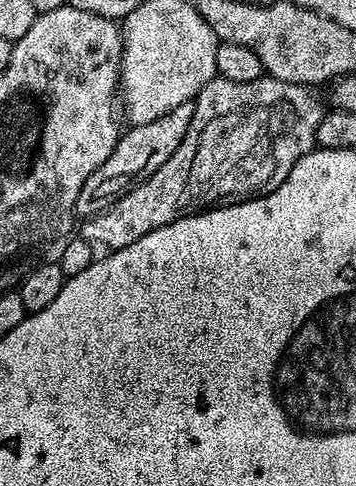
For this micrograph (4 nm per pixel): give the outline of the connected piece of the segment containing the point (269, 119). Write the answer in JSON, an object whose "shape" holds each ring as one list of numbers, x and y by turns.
{"shape":[[215,76,193,101,192,120,188,124,188,132,184,132,184,140,180,140,180,148,176,148,176,152,172,152,172,156,168,156,168,160,164,160,148,180,120,196,120,200,109,208,91,218,82,218,80,237,95,247,103,246,106,252,128,248,128,244,136,244,140,236,148,236,148,232,156,232,156,228,164,228,164,224,172,224,203,208,239,196,271,194,284,184,284,180,288,180,288,172,292,172,296,160,315,149,316,128,323,118,324,107,314,94,317,93,311,87,297,86,269,76,247,82]]}

